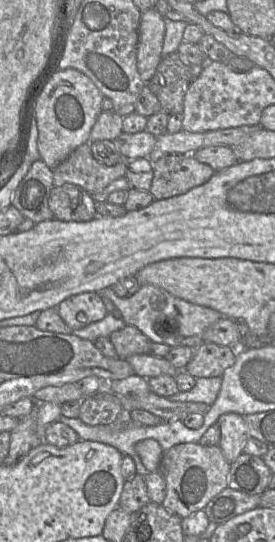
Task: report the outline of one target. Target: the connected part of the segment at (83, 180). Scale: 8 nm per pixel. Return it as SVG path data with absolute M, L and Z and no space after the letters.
M90 144L76 148L53 170L53 185L74 184L91 196L102 192L114 180L125 177L127 159L114 166L98 162L91 152Z

